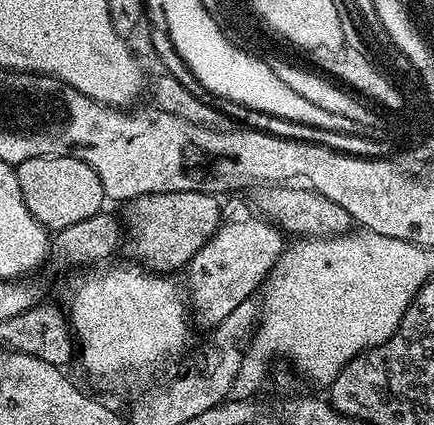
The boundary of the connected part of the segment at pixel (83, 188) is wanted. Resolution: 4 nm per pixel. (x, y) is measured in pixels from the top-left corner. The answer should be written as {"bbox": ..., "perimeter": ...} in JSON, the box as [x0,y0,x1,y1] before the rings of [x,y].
{"bbox":[16,155,106,232],"perimeter":[[[44,155],[31,157],[16,164],[19,189],[23,189],[23,201],[27,209],[50,232],[62,231],[75,221],[83,221],[106,206],[105,190],[95,177],[95,169],[75,157],[66,155]]]}

